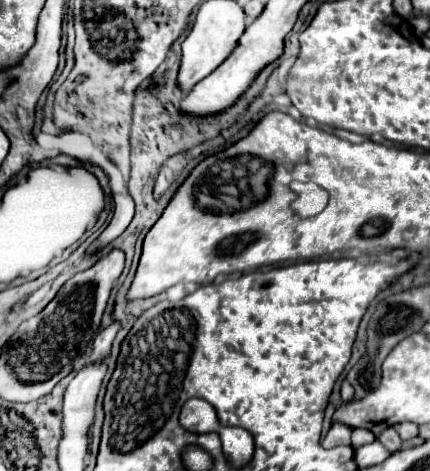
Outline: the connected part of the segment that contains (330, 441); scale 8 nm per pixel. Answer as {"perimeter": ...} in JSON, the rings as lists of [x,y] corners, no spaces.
{"perimeter":[[[333,425],[323,439],[323,447],[327,449],[337,445],[351,445],[351,429],[347,425]]]}

